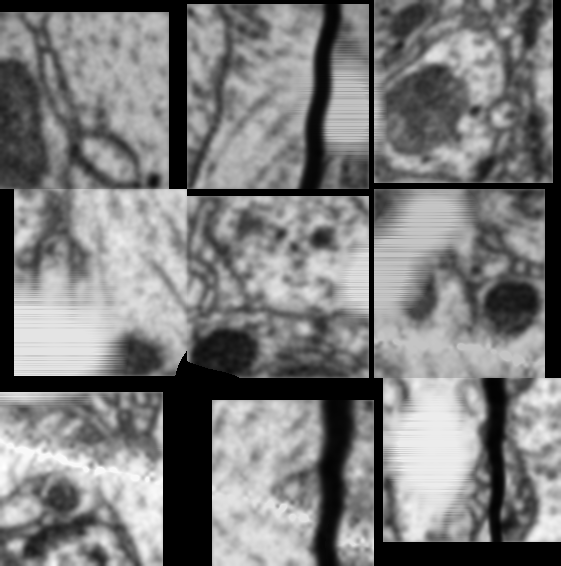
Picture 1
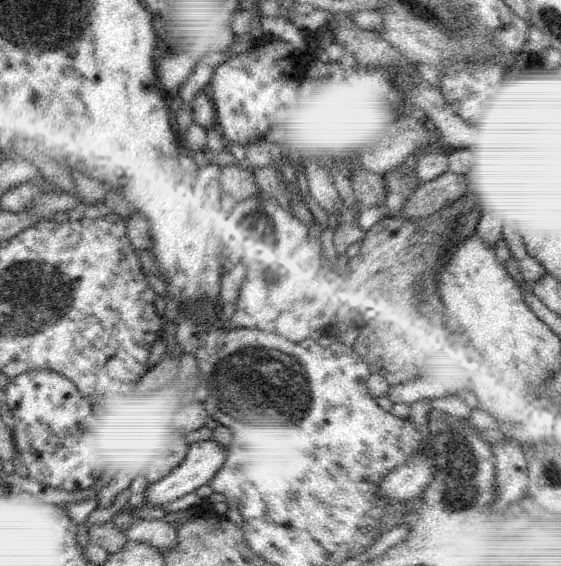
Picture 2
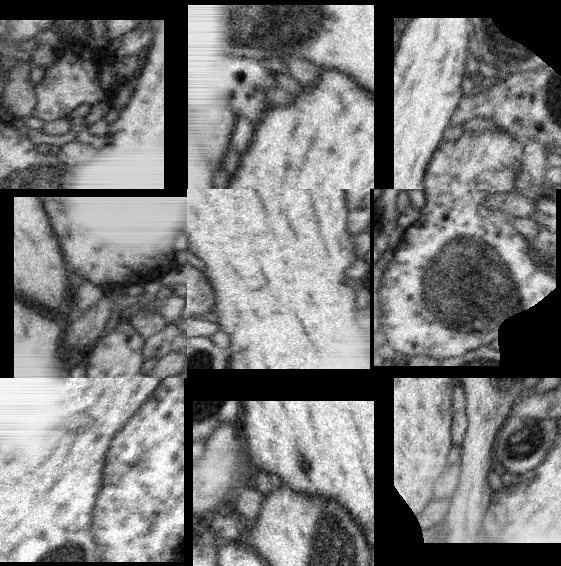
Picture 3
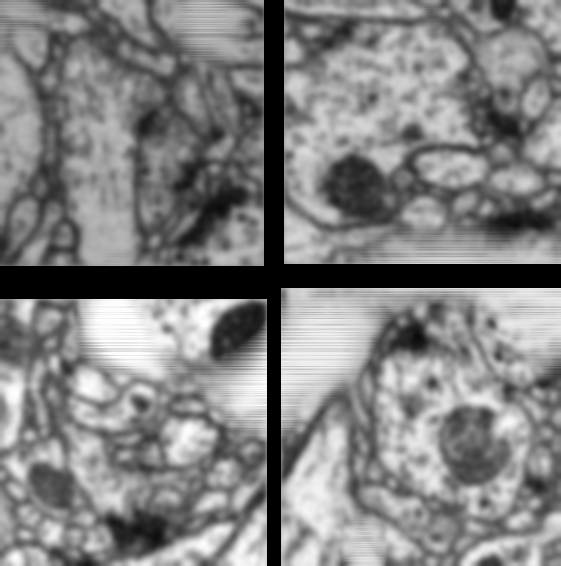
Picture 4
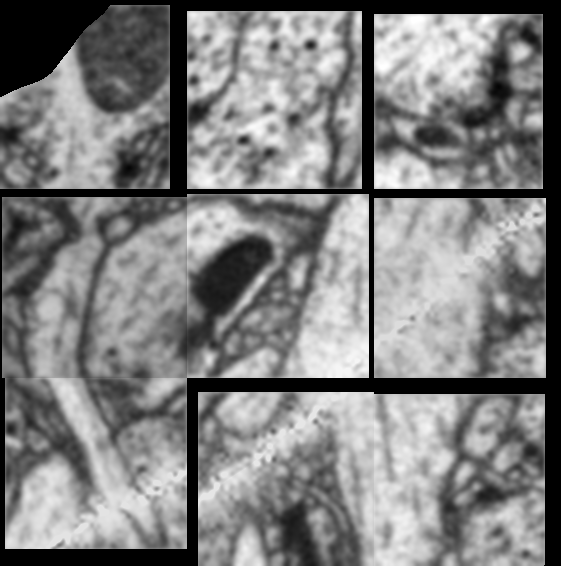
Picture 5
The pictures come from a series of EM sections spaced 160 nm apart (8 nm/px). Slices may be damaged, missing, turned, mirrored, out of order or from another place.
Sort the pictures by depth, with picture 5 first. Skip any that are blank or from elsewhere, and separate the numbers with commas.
5, 3, 1, 2, 4

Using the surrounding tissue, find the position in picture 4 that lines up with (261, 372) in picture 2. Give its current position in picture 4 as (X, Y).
(342, 197)

